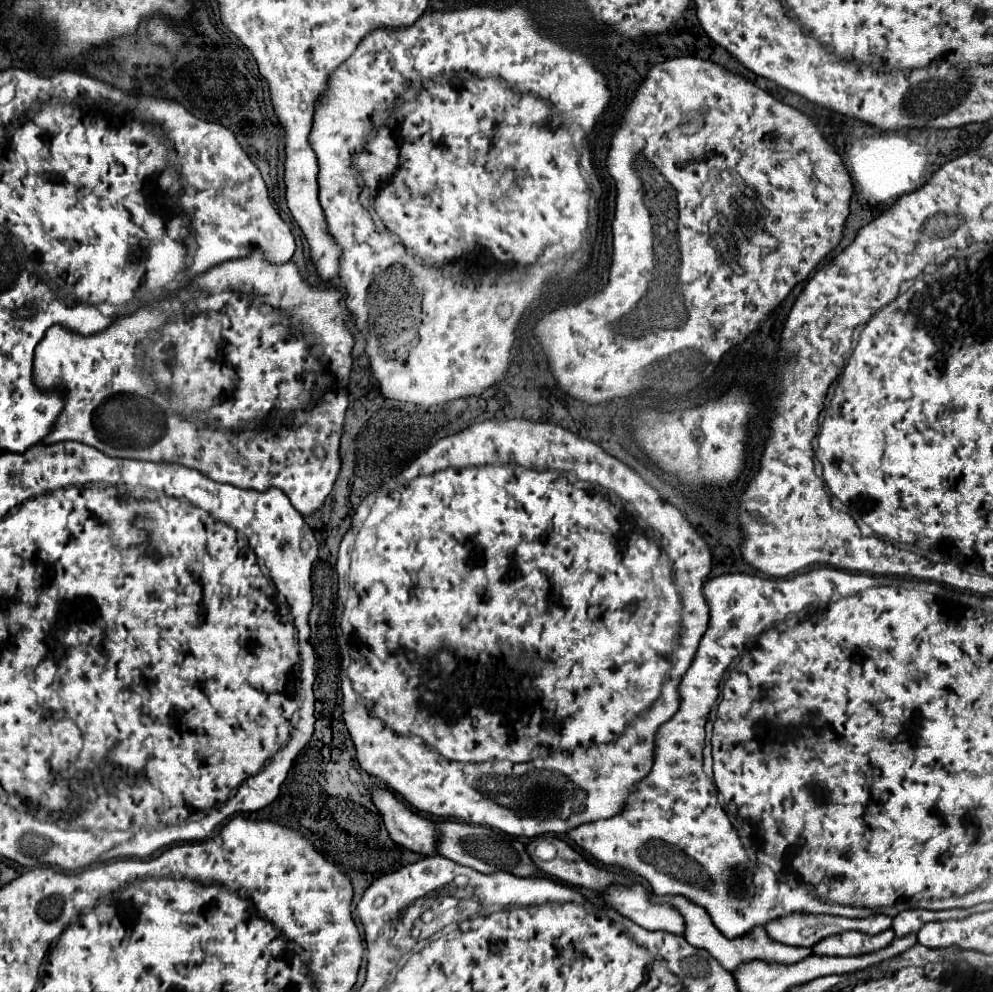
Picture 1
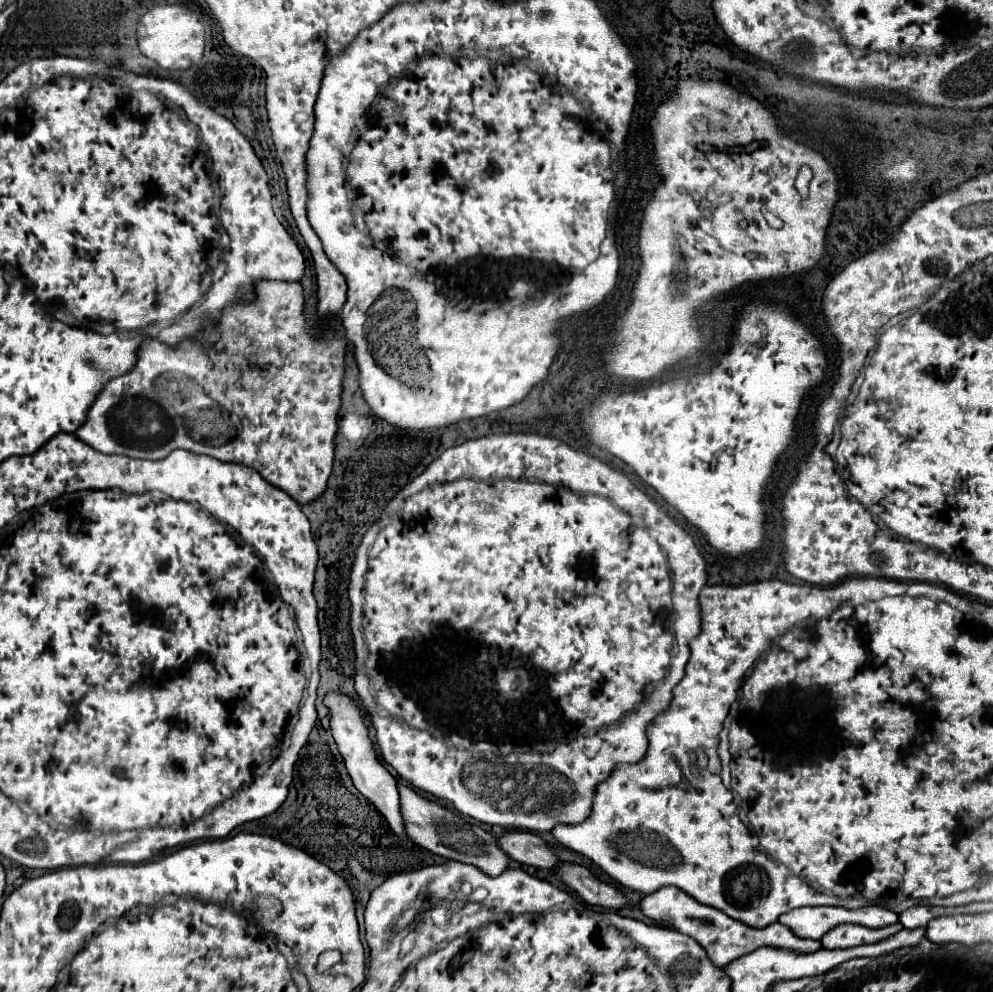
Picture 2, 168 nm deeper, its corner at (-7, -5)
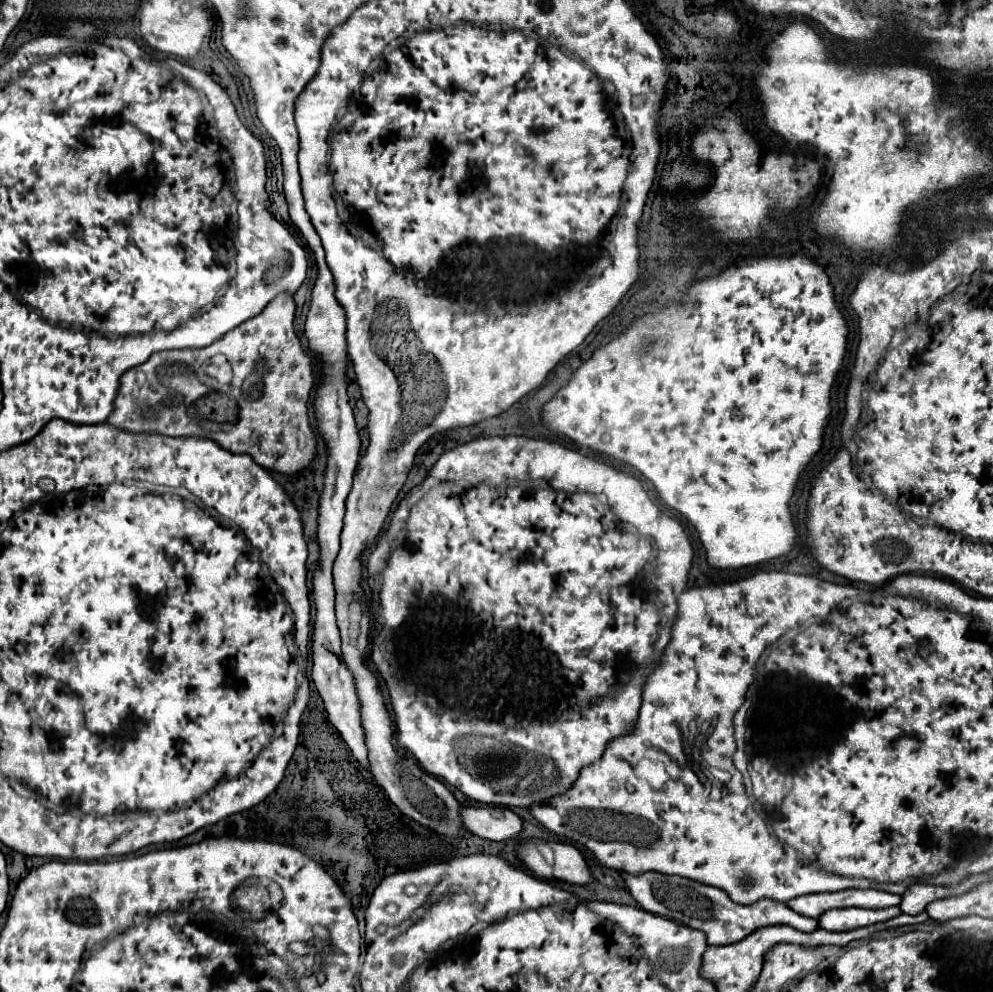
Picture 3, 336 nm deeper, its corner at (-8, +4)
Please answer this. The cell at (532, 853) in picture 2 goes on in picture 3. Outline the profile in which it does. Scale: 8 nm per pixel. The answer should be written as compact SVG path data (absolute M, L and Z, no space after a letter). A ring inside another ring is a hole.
M464 807L464 825L470 833L490 841L518 839L522 833L522 819L506 807Z

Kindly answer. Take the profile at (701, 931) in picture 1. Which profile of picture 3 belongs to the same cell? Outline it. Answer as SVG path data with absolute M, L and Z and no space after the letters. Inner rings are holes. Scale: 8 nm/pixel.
M652 871L644 875L636 875L636 877L622 873L622 877L626 881L630 895L642 905L644 911L684 923L692 929L704 931L708 937L708 945L714 945L714 947L738 943L746 939L750 933L762 927L770 927L770 925L790 925L804 933L812 933L818 929L816 919L804 919L802 915L792 913L786 903L768 903L768 899L762 899L760 903L754 903L752 907L738 905L738 903L732 903L722 889L708 887L708 885L702 885L684 877L670 877L670 875L666 877L662 873L652 873Z

